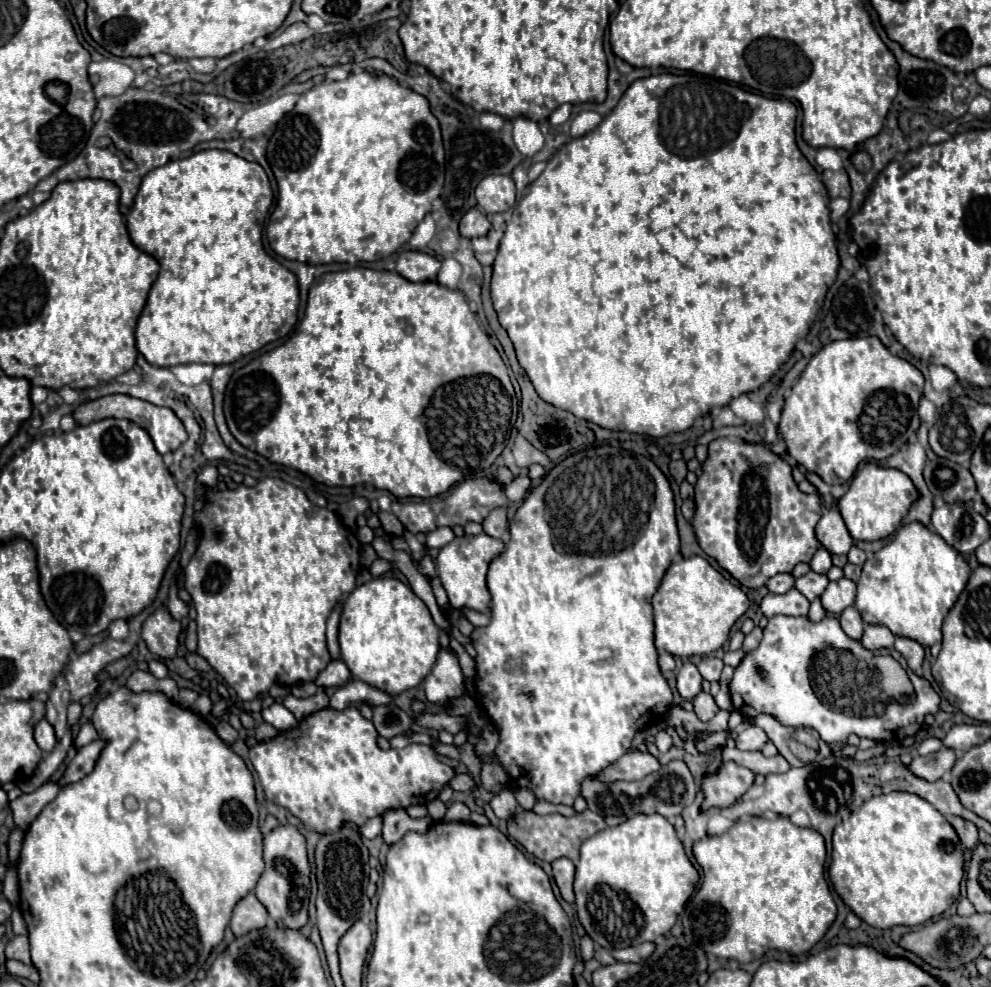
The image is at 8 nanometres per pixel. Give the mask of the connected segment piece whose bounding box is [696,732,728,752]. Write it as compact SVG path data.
M714 732L714 734L708 734L708 738L706 740L702 740L702 742L698 742L696 746L698 746L698 750L702 750L702 752L706 752L706 750L710 750L710 748L720 748L724 742L726 742L726 732Z

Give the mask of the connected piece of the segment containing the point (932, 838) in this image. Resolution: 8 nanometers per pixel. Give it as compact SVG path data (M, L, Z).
M890 792L890 794L882 794L882 796L874 796L868 802L864 802L854 814L850 814L840 826L834 828L834 836L832 836L832 864L828 868L830 880L834 884L834 890L838 892L838 896L842 898L842 902L866 924L874 926L874 928L892 928L892 926L918 926L928 922L934 916L940 916L942 912L946 912L958 898L960 892L960 880L964 874L964 858L962 858L962 844L958 840L956 830L946 822L946 818L926 800L922 800L916 794L908 794L908 792Z

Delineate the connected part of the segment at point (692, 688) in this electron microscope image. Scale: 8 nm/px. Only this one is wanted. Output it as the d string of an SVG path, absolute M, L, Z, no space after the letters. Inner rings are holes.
M686 662L680 668L676 676L676 688L684 700L692 700L702 690L702 676L692 662Z

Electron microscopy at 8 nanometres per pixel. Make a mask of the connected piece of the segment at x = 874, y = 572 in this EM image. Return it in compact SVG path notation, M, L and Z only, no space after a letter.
M910 522L862 566L854 608L866 624L884 624L894 636L916 640L926 648L942 640L942 620L964 590L968 576L970 568L960 552L920 522Z

